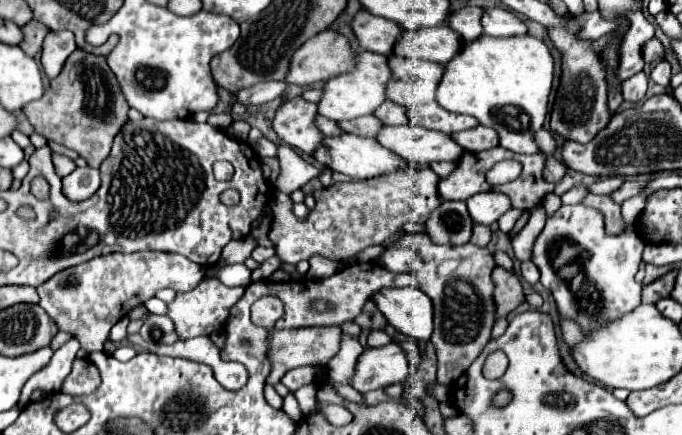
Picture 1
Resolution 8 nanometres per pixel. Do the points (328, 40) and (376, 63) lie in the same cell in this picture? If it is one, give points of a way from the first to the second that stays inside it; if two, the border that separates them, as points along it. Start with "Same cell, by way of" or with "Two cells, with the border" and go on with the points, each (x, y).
Two cells, with the border (321, 86), (323, 86), (327, 81), (330, 81), (330, 78), (335, 78), (338, 77), (340, 74), (351, 72), (355, 66), (357, 54)

